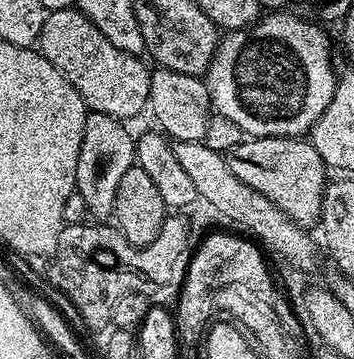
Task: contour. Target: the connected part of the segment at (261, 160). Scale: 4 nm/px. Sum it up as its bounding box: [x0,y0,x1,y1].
[225,136,328,230]

